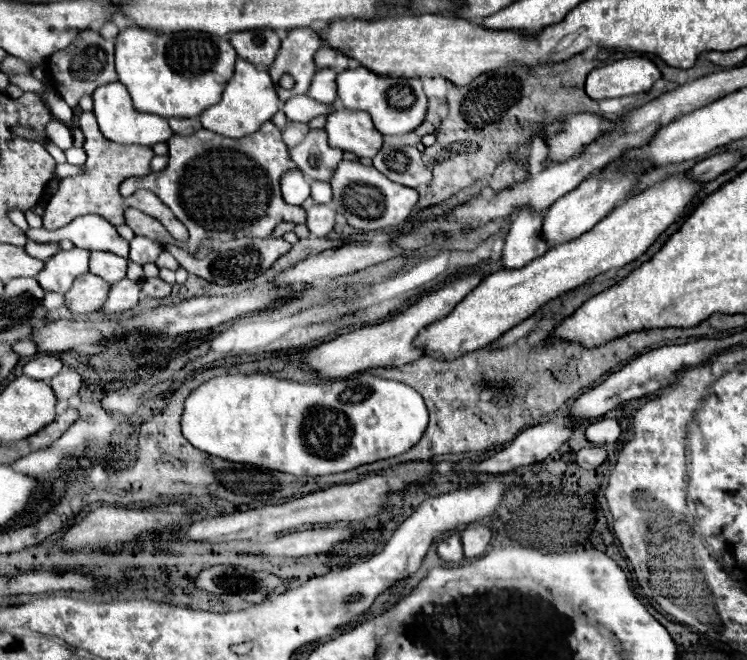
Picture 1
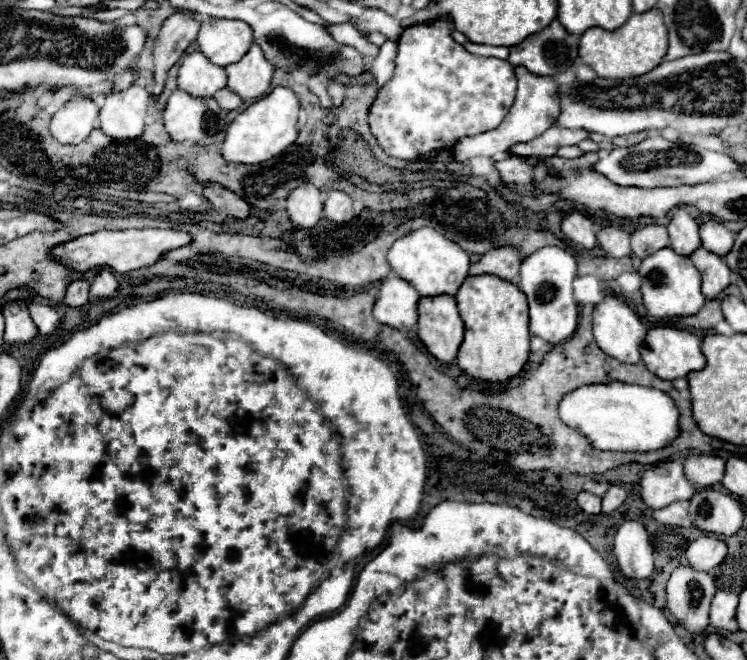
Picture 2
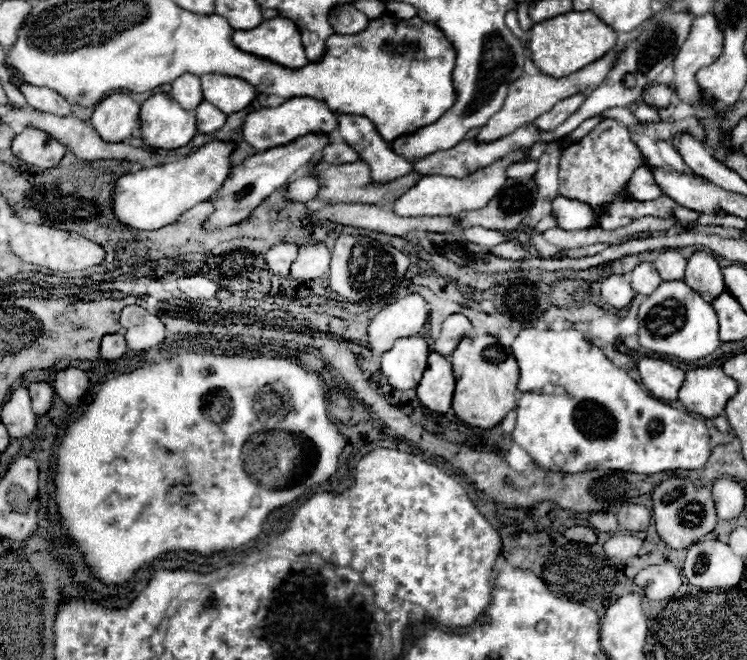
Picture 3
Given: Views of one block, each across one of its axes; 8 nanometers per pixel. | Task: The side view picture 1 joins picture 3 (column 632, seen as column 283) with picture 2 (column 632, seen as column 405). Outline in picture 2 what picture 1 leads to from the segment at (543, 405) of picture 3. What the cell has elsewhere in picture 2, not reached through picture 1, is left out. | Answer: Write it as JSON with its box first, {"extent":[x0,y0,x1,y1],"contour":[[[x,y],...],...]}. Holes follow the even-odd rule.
{"extent":[558,382,678,452],"contour":[[[608,382],[576,388],[562,398],[558,414],[564,424],[578,428],[596,450],[652,452],[678,436],[678,408],[674,400],[662,390],[638,384]]]}

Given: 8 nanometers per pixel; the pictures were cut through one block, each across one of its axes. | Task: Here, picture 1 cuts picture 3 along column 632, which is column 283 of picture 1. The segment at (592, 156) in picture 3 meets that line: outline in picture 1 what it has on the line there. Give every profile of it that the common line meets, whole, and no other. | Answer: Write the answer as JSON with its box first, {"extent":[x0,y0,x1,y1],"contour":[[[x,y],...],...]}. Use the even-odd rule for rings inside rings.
{"extent":[120,122,306,254],"contour":[[[272,122],[262,124],[254,134],[244,138],[226,138],[210,130],[198,130],[192,136],[174,134],[168,140],[168,168],[148,176],[132,176],[120,184],[124,198],[136,190],[152,190],[174,212],[174,216],[188,228],[190,238],[176,242],[166,228],[136,208],[126,208],[126,224],[136,236],[152,238],[162,246],[180,246],[194,254],[204,238],[230,240],[238,234],[268,238],[274,226],[282,220],[304,224],[306,212],[300,206],[290,206],[280,194],[280,176],[292,170],[288,148],[282,142],[282,132]]]}

